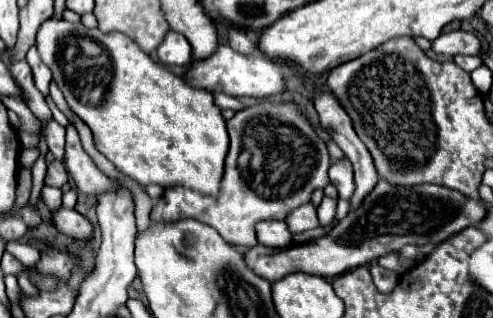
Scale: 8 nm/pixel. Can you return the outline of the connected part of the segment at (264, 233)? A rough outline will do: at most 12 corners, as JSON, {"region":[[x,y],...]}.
{"region":[[283,220],[257,224],[257,240],[269,248],[287,248],[293,234]]}

